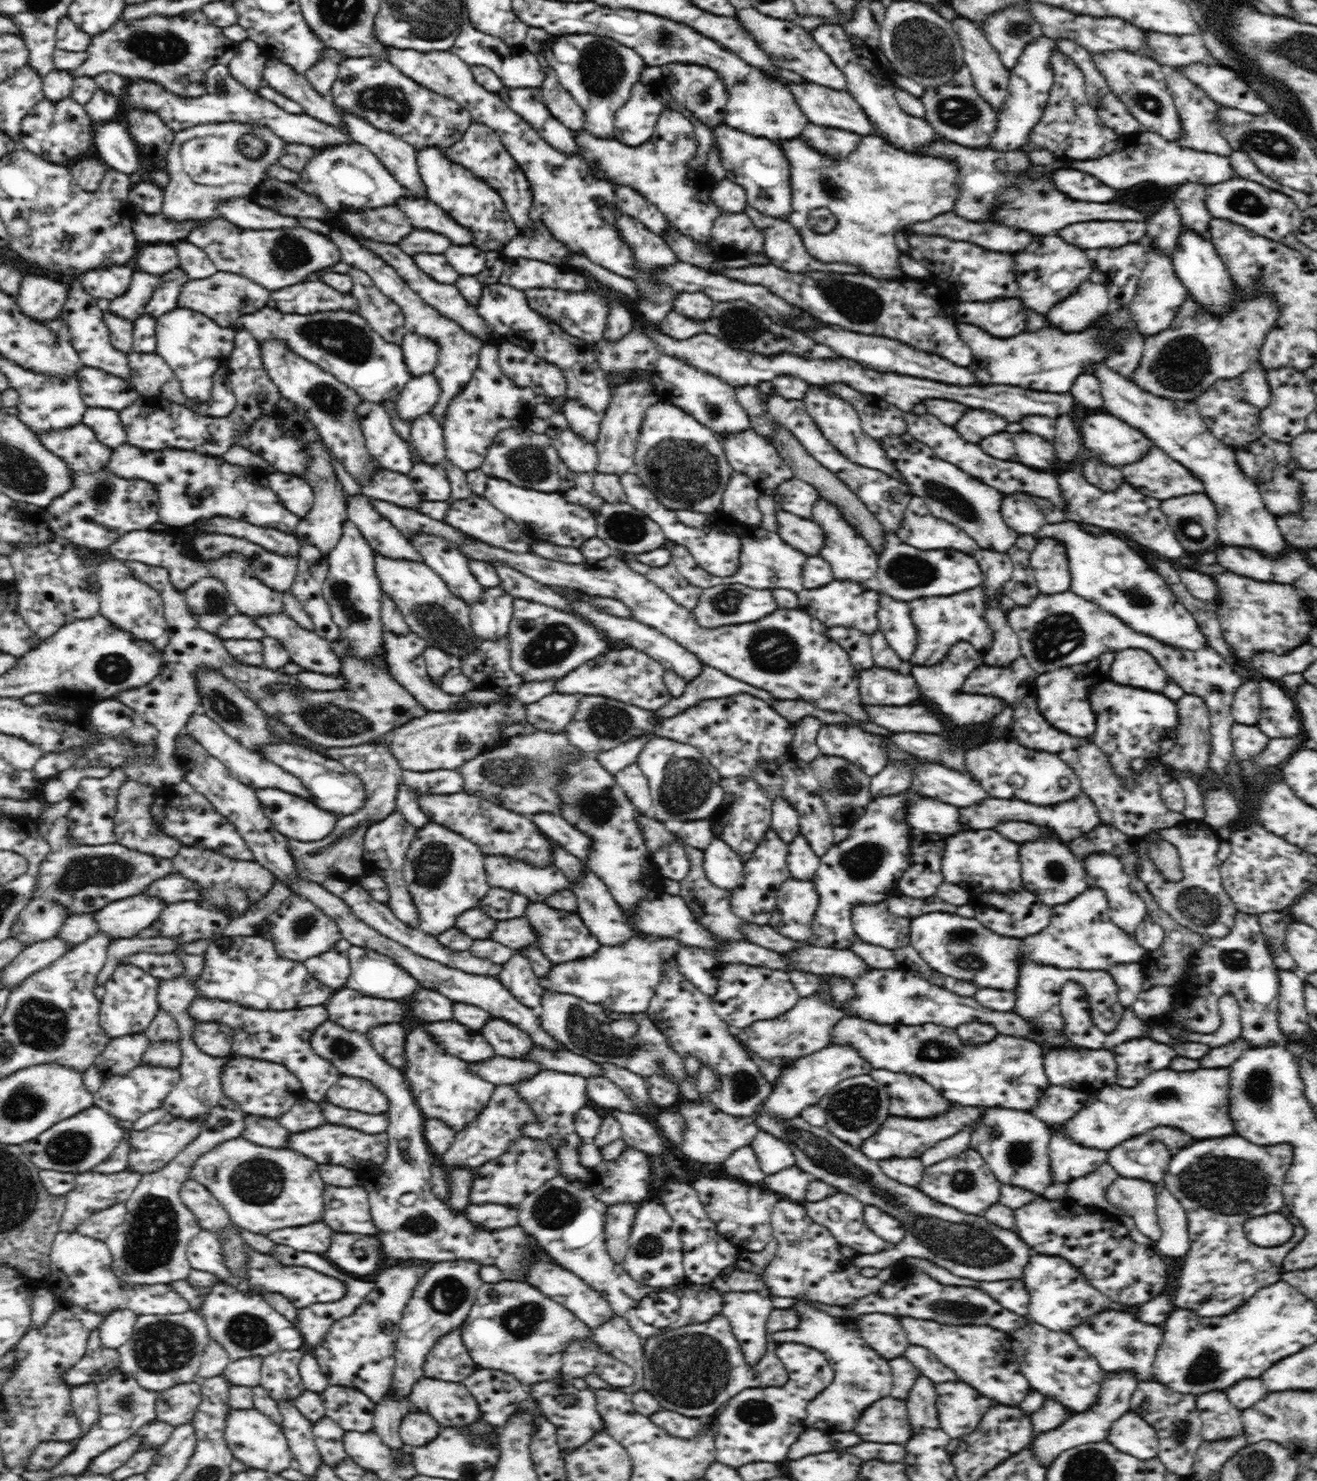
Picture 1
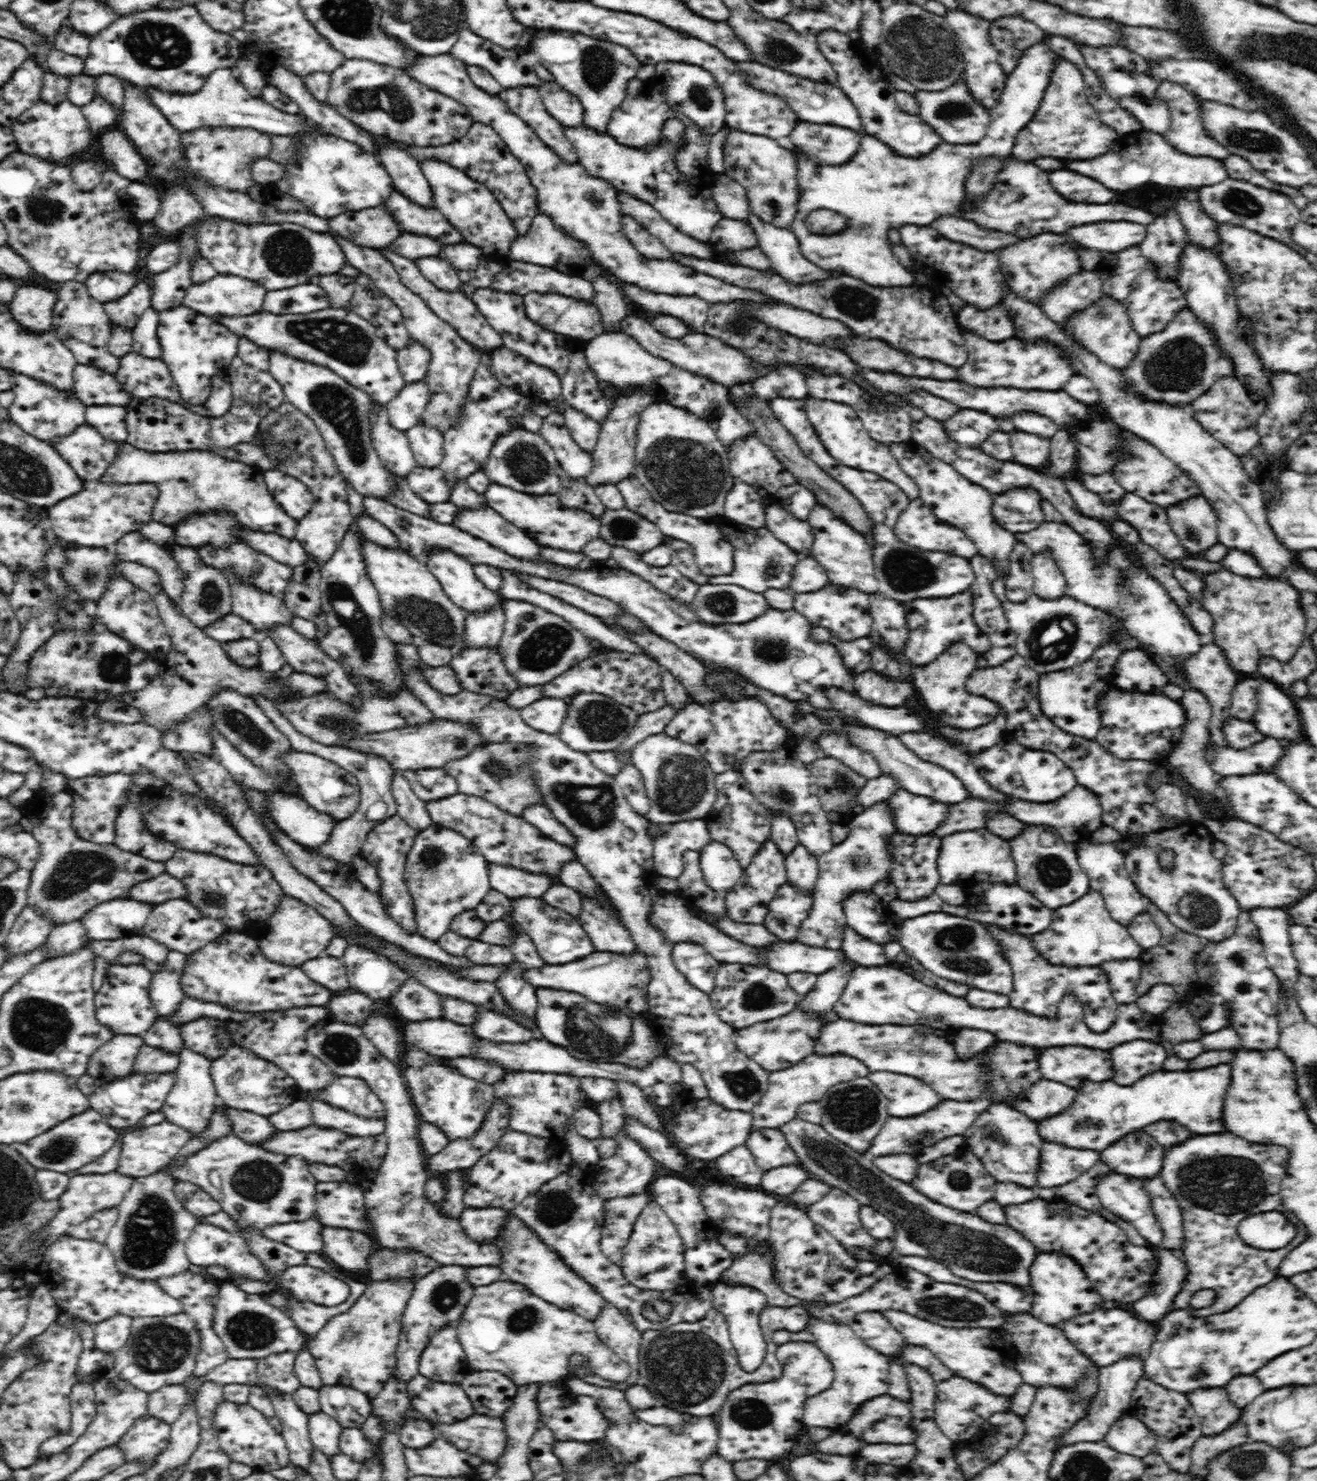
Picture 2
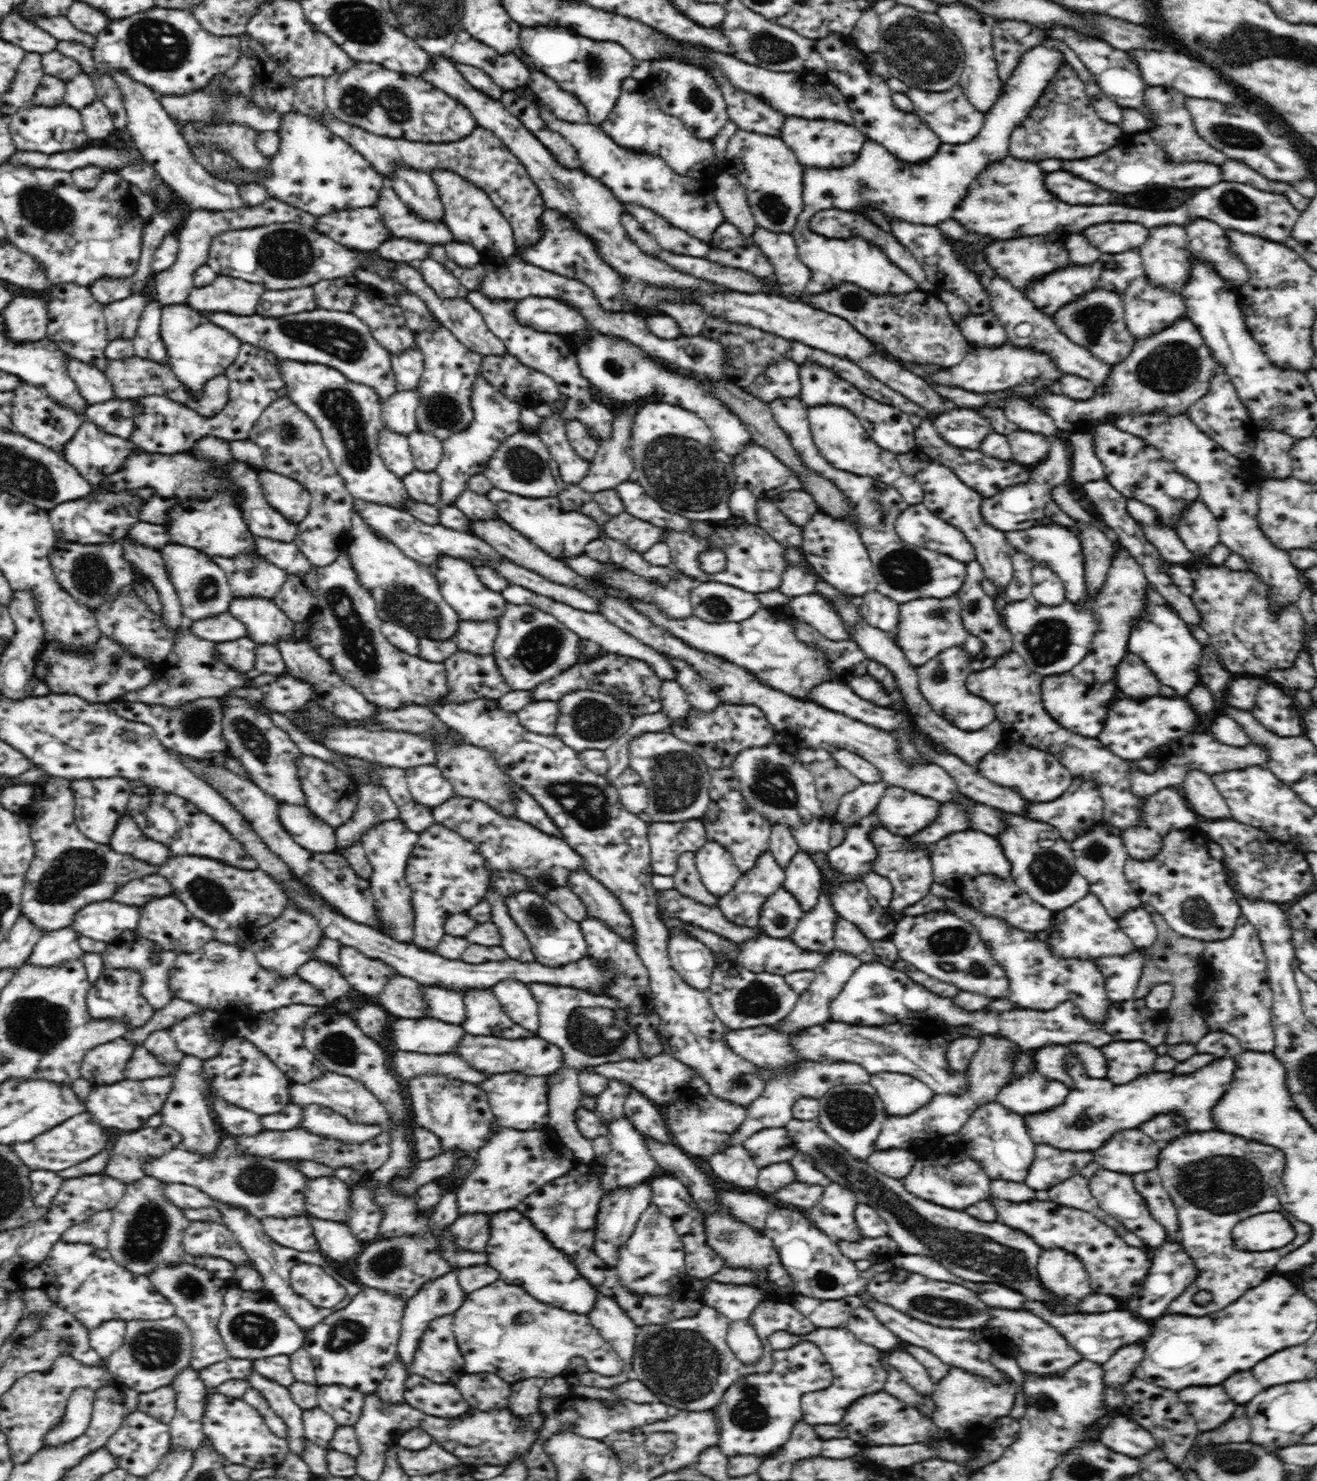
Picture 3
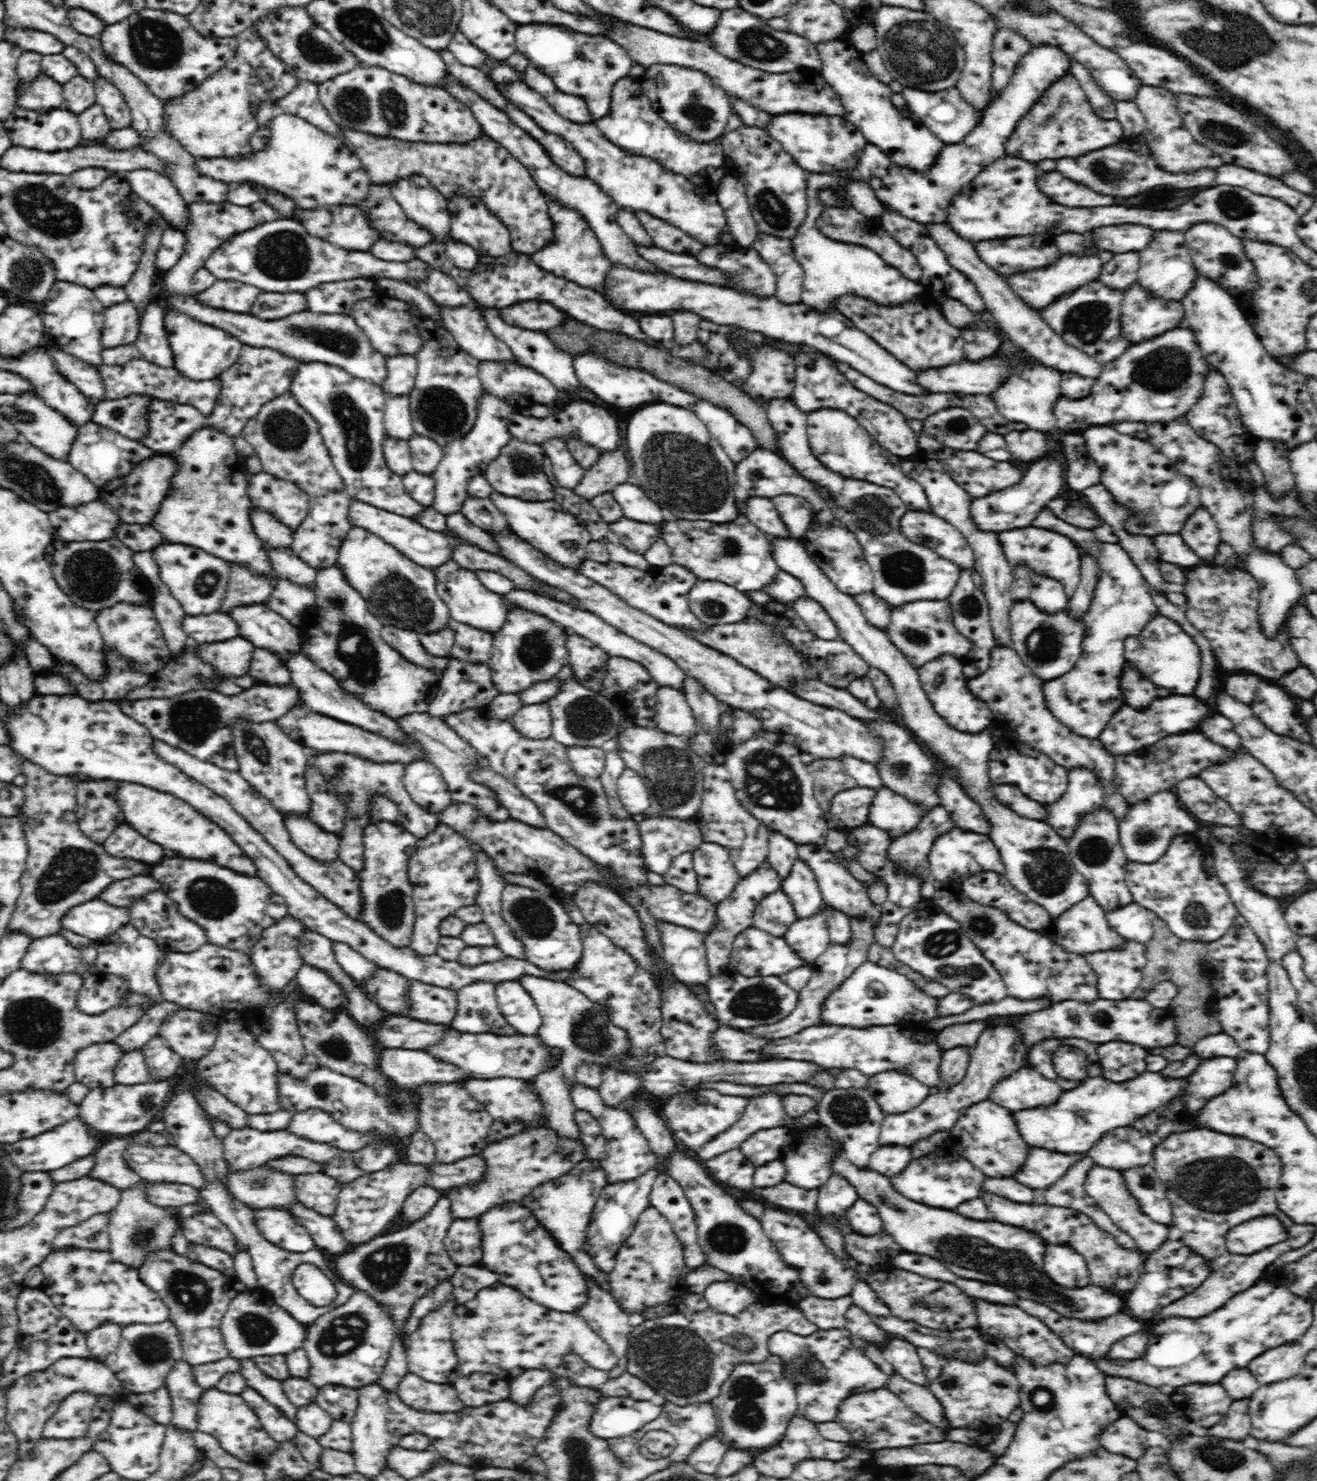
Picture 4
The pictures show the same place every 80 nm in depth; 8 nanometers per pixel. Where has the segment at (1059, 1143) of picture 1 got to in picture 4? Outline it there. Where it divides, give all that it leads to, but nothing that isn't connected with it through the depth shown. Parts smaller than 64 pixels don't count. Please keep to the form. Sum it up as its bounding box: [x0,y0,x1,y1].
[1014,1148,1086,1188]

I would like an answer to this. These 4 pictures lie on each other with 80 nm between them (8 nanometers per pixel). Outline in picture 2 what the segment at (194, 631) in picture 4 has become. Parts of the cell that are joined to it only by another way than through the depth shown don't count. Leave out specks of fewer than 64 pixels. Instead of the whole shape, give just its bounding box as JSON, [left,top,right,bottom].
[203,612,259,644]

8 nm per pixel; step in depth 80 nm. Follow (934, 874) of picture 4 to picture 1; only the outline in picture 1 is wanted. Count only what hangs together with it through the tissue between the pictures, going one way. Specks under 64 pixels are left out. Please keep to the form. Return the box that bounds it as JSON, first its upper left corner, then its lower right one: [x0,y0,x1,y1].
[942,830,1024,893]

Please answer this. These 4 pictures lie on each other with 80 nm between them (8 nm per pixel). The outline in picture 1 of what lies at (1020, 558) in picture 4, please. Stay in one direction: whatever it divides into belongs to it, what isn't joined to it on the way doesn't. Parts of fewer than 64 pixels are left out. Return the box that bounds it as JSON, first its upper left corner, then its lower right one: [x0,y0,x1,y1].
[1035,521,1208,651]

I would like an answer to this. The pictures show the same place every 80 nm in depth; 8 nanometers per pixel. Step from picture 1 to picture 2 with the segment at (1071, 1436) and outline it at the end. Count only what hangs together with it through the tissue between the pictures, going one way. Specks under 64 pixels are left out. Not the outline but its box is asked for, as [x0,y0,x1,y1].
[1058,1355,1144,1446]

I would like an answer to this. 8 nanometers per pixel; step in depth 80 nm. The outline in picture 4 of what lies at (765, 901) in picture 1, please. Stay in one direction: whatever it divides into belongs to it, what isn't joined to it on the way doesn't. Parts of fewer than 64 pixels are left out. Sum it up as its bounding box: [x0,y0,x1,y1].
[704,860,781,976]

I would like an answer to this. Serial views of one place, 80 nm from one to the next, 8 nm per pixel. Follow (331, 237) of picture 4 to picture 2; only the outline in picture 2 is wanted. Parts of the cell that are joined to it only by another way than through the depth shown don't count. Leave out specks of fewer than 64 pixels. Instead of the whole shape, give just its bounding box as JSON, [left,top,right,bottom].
[328,205,402,248]

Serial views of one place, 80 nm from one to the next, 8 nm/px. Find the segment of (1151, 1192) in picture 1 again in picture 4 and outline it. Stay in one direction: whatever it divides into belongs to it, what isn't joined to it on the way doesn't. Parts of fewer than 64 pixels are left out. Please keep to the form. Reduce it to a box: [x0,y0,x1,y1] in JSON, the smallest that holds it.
[1084,1164,1170,1252]

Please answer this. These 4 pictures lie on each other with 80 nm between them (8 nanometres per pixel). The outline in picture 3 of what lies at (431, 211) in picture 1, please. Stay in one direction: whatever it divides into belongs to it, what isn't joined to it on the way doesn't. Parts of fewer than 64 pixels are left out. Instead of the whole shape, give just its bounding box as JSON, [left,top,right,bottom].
[374,185,454,246]

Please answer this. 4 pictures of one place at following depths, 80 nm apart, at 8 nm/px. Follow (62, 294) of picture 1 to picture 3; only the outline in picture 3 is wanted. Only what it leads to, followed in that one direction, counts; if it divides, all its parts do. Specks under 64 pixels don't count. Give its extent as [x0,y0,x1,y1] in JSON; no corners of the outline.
[1,291,49,344]

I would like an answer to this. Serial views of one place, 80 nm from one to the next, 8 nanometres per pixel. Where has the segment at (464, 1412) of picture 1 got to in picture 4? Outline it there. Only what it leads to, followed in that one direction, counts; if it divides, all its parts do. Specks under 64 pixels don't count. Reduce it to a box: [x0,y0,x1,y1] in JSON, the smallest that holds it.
[395,1372,466,1412]

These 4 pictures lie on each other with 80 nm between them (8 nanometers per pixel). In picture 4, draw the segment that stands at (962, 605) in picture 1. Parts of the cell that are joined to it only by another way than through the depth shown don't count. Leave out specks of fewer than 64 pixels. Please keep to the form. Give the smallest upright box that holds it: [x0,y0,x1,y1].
[885,599,972,667]

